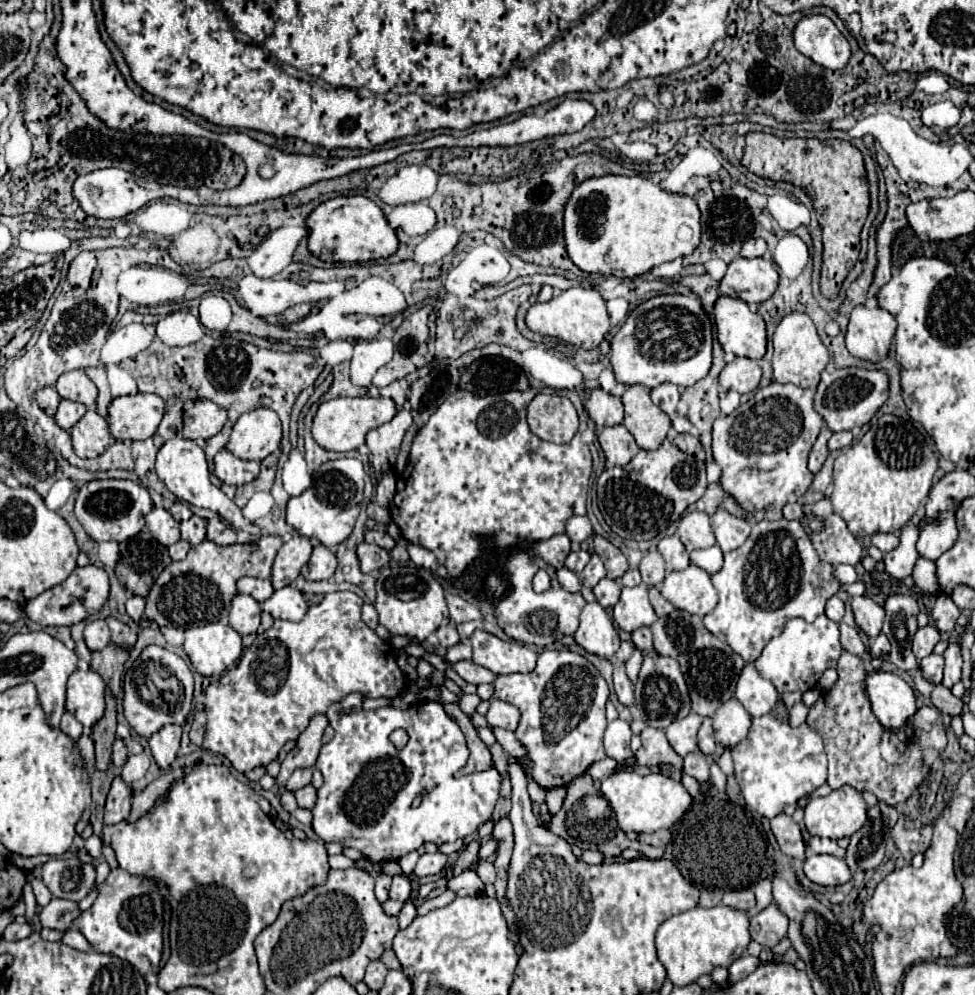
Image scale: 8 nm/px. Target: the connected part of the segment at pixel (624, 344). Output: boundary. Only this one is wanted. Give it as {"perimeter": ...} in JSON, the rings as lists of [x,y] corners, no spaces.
{"perimeter":[[[657,295],[633,309],[613,335],[611,367],[617,381],[623,385],[639,383],[653,389],[661,383],[675,383],[679,387],[689,387],[711,369],[711,341],[711,319],[697,295]]]}

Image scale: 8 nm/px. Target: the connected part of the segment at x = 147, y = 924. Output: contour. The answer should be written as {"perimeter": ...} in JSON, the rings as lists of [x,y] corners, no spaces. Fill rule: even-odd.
{"perimeter":[[[119,867],[111,869],[109,877],[99,885],[95,903],[73,921],[73,927],[85,935],[95,951],[131,963],[143,975],[159,973],[163,957],[163,895],[153,879],[131,875]]]}

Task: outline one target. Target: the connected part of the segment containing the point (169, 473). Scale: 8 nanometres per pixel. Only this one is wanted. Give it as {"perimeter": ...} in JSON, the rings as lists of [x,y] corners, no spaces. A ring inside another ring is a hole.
{"perimeter":[[[181,435],[165,441],[163,447],[157,453],[155,471],[157,471],[159,479],[167,485],[167,489],[175,497],[179,497],[179,499],[183,499],[183,501],[187,501],[187,503],[191,503],[195,507],[203,507],[203,509],[211,509],[211,511],[219,513],[227,523],[231,523],[231,527],[235,531],[247,531],[249,533],[249,541],[247,541],[249,545],[255,545],[261,539],[261,529],[255,523],[251,523],[249,519],[245,519],[243,513],[241,513],[241,509],[225,493],[221,493],[219,487],[211,485],[207,461],[205,461],[205,453],[203,453],[203,449],[195,441],[185,439]]]}

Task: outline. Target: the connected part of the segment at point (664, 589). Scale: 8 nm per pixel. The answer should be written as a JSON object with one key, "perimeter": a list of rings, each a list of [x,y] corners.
{"perimeter":[[[689,565],[683,571],[667,573],[659,591],[677,609],[689,611],[699,617],[707,615],[719,599],[715,587],[711,585],[709,573],[697,565]]]}

